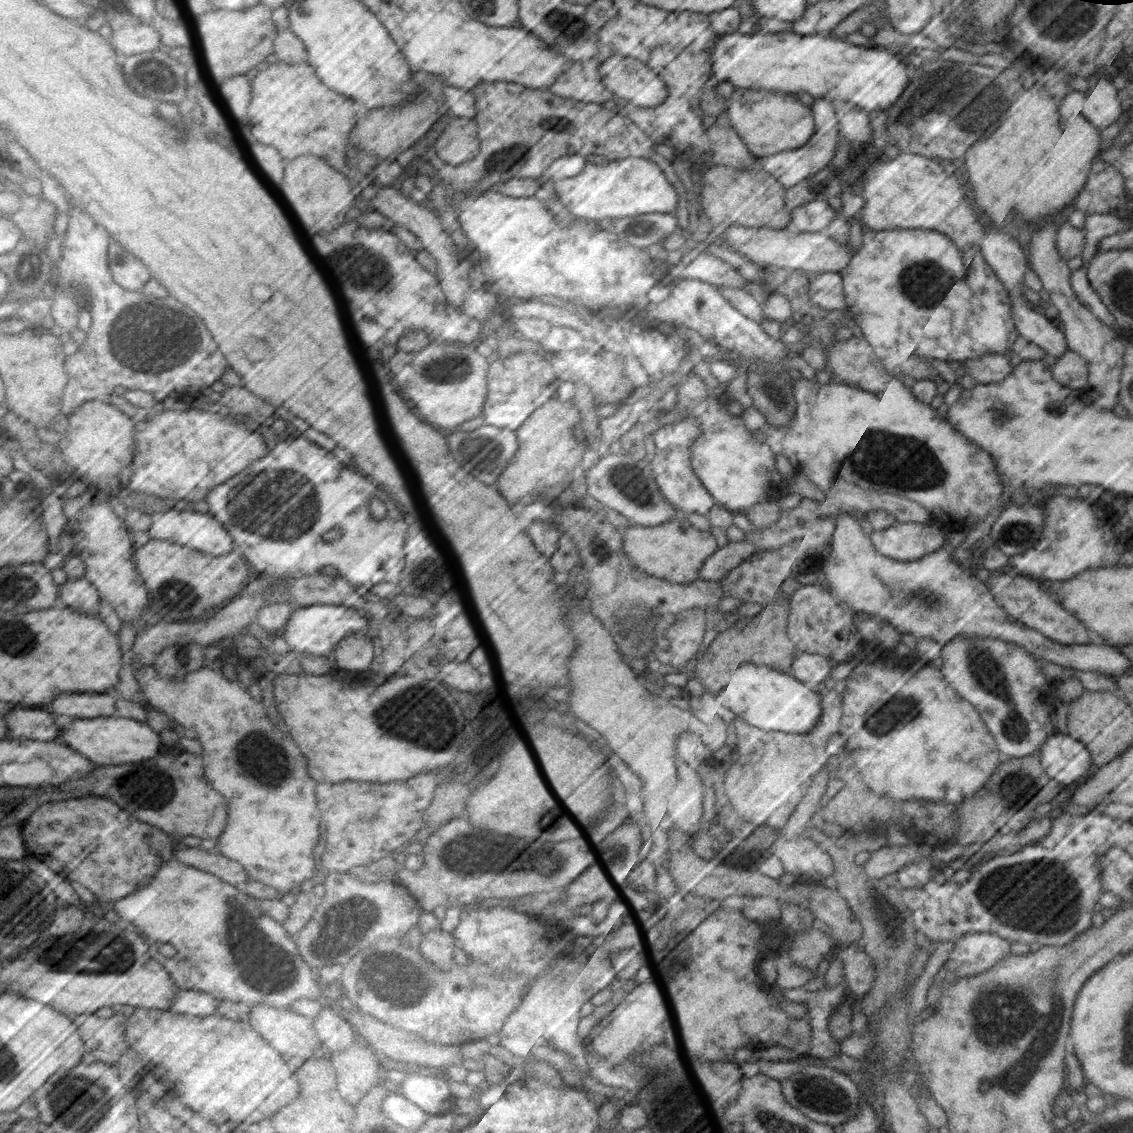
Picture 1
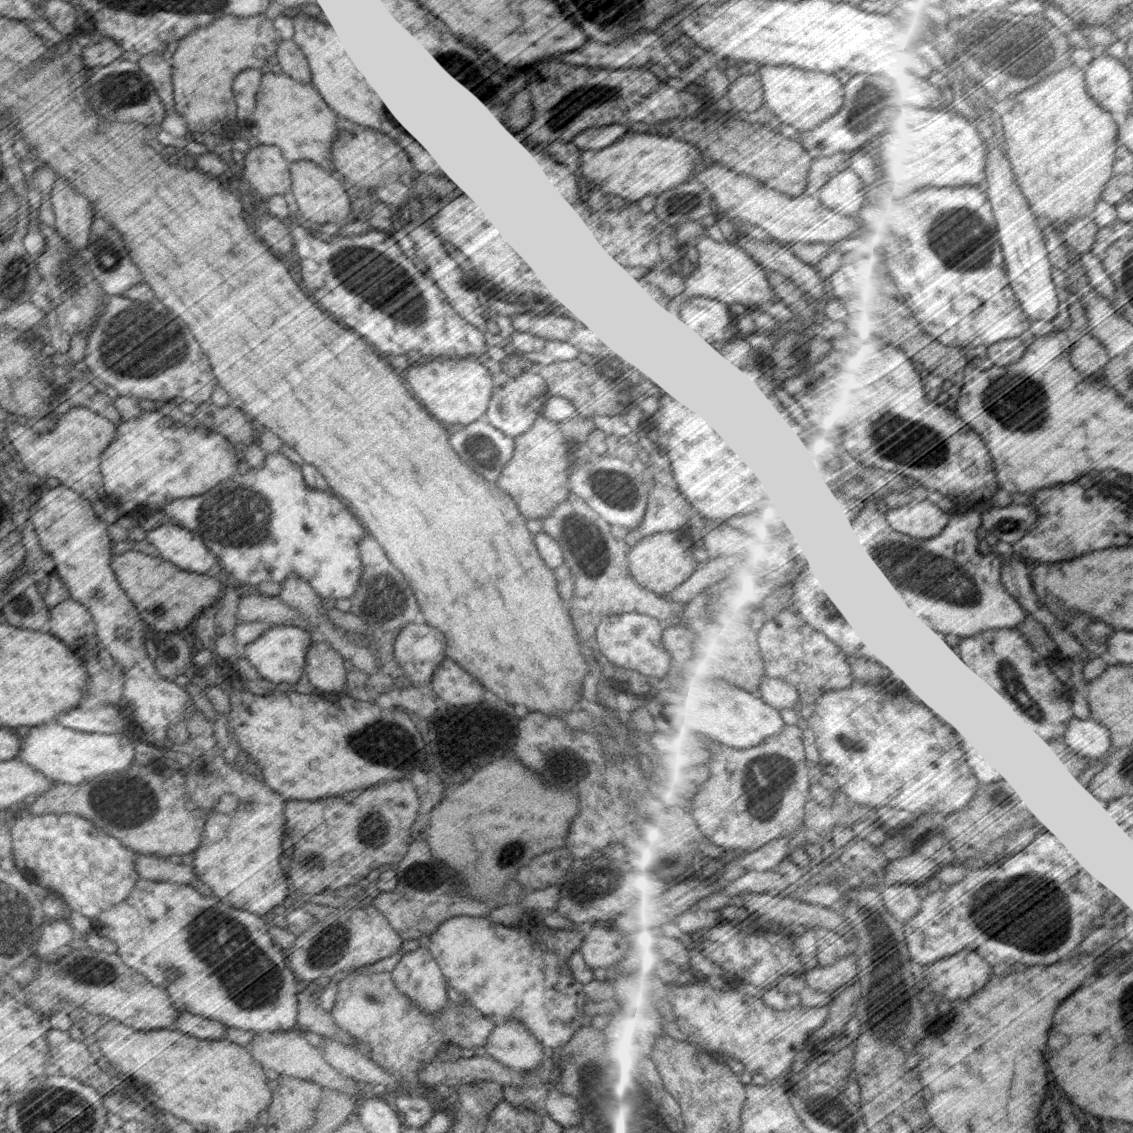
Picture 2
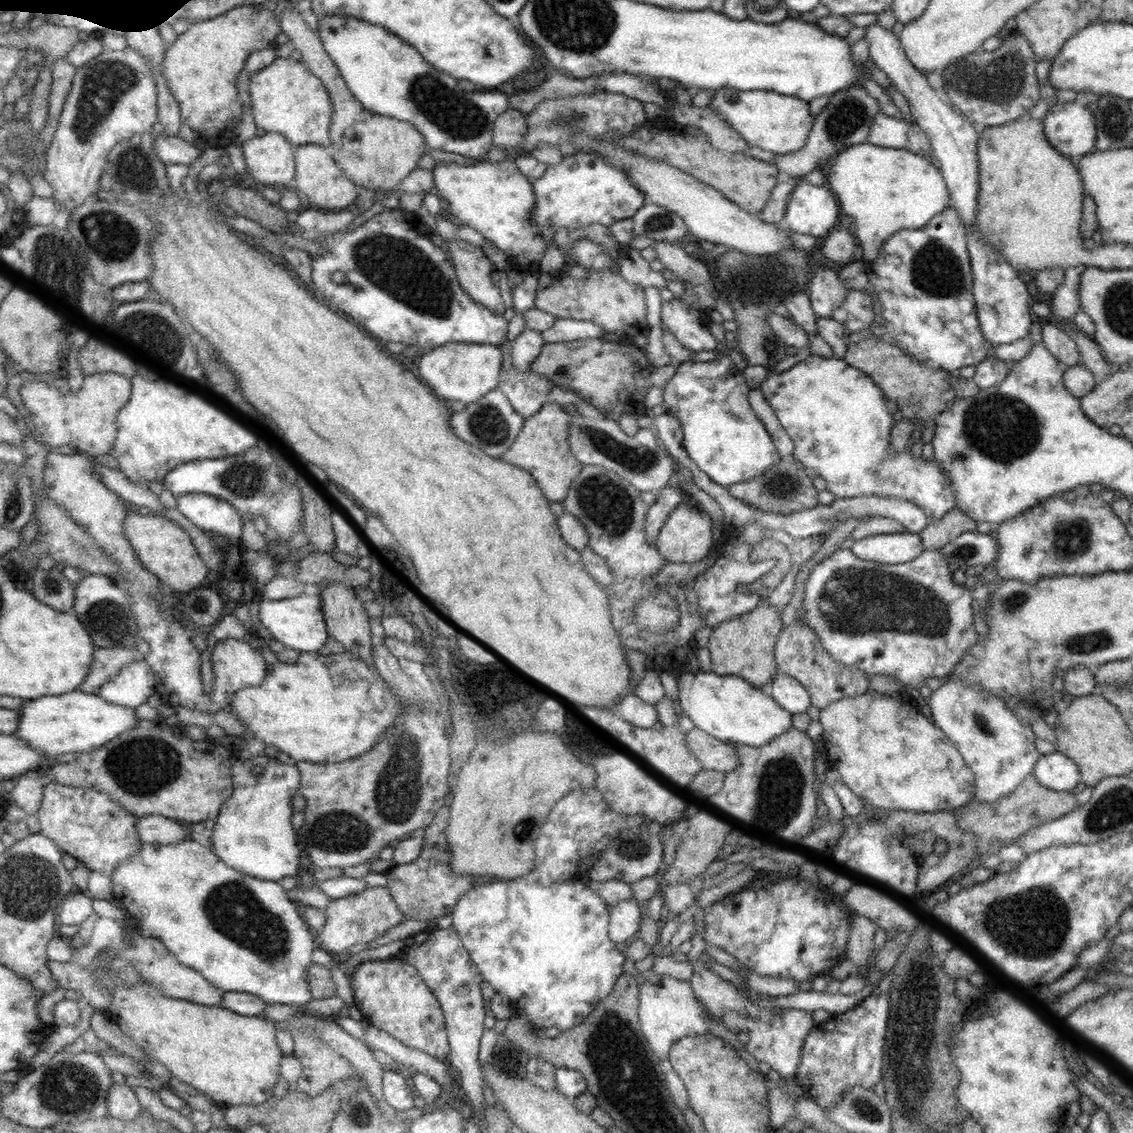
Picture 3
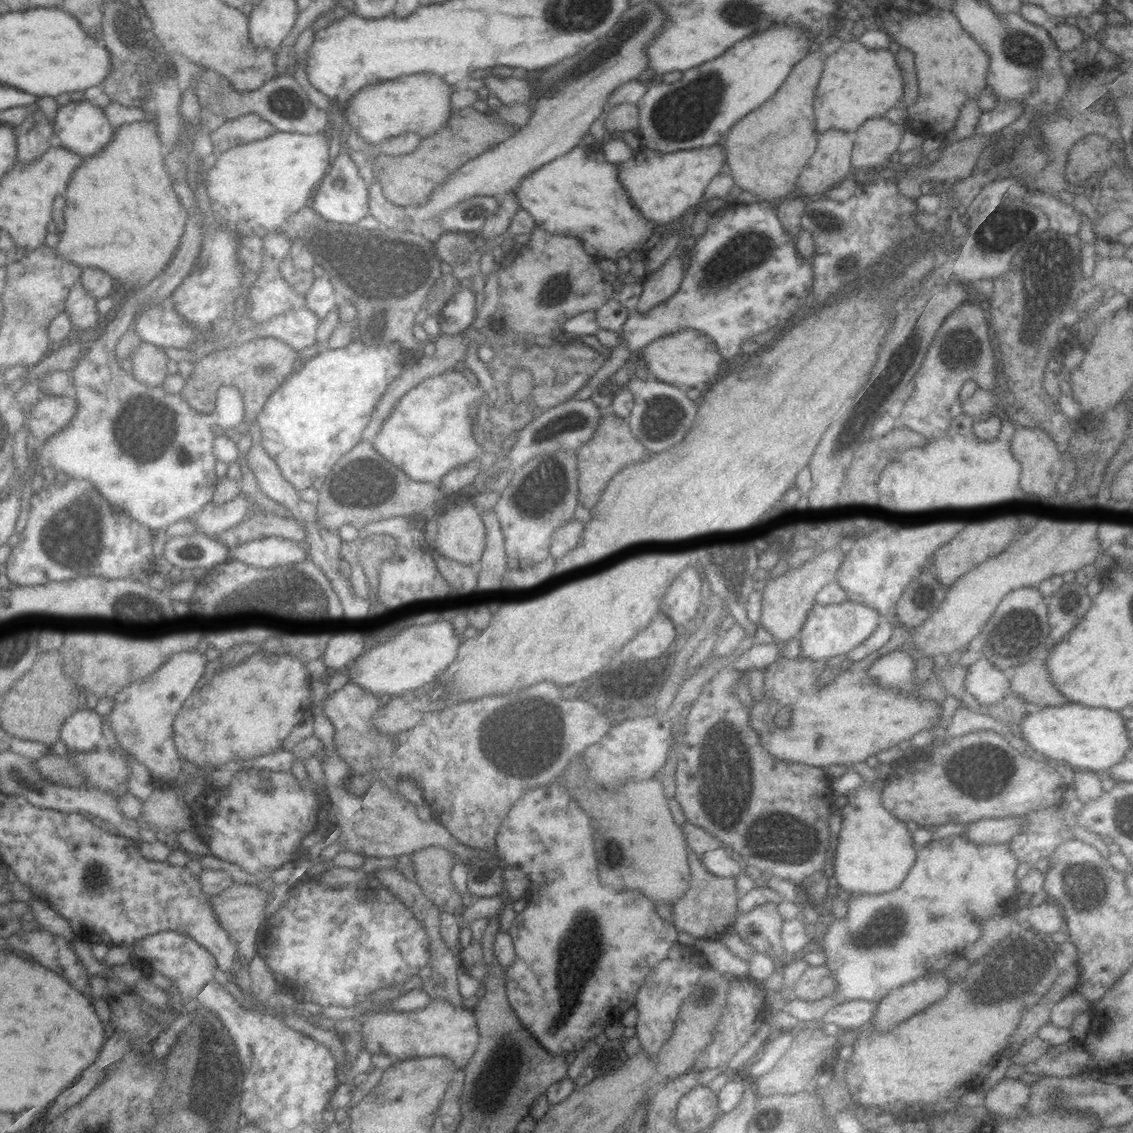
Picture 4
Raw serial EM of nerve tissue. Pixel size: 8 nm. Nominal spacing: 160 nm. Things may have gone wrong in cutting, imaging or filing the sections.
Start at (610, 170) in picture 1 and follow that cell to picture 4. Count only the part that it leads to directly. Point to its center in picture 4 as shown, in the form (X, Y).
(579, 195)

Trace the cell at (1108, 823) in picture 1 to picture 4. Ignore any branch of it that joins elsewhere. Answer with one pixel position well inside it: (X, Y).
(111, 894)

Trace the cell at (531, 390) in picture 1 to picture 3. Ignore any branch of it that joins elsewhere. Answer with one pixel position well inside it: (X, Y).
(527, 391)

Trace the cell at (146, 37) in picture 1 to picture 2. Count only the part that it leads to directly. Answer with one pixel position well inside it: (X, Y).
(102, 51)

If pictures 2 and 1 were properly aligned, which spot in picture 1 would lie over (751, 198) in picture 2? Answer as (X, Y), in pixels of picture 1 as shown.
(710, 228)

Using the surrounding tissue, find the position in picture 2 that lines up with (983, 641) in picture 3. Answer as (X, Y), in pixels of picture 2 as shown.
(1007, 609)

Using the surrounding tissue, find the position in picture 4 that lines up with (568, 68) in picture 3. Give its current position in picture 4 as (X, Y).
(575, 58)

